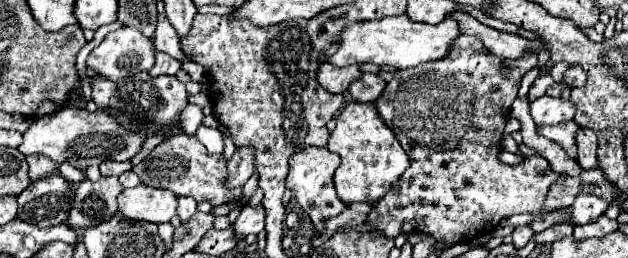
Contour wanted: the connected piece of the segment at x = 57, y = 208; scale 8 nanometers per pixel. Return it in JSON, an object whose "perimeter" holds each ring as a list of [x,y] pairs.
{"perimeter":[[[53,173],[33,181],[19,197],[19,219],[29,221],[41,229],[67,221],[73,205],[73,185],[61,175]]]}

